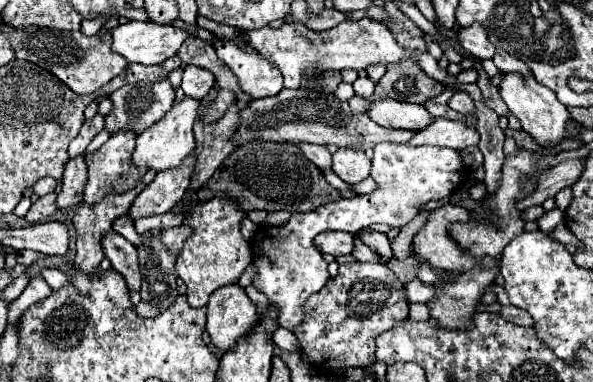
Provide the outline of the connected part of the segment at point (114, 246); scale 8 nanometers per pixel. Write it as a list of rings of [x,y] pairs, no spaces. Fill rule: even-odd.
[[[109,231],[103,241],[103,253],[110,260],[113,269],[117,269],[131,291],[141,289],[141,269],[137,261],[137,247],[131,245],[125,237],[115,231]]]

